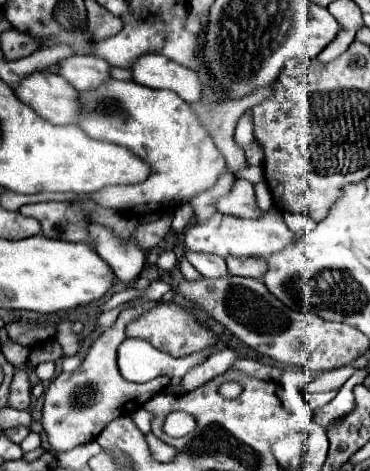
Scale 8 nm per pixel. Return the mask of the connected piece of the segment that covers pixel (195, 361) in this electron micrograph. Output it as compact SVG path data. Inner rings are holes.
M126 338L118 348L118 370L128 382L148 382L158 376L182 378L192 366L202 364L214 352L226 348L224 342L216 342L212 348L200 350L192 356L174 358L156 350L148 340Z

